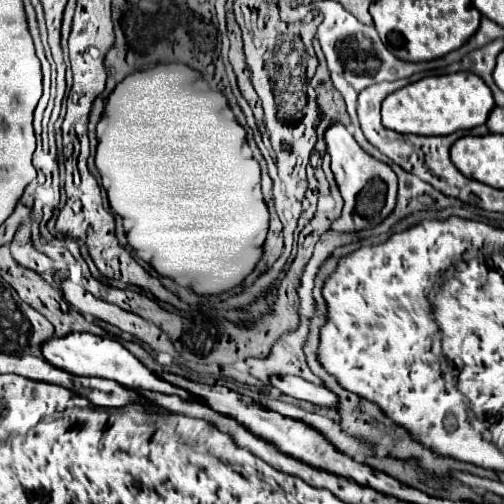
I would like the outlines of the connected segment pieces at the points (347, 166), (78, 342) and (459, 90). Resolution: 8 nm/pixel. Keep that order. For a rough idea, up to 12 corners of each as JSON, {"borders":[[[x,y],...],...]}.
{"borders":[[[339,123],[325,141],[345,199],[331,225],[355,233],[397,205],[397,175]],[[91,333],[55,337],[43,357],[71,375],[125,387],[193,393],[157,377],[117,339]],[[469,71],[425,77],[383,101],[397,133],[483,125],[493,95]]]}

